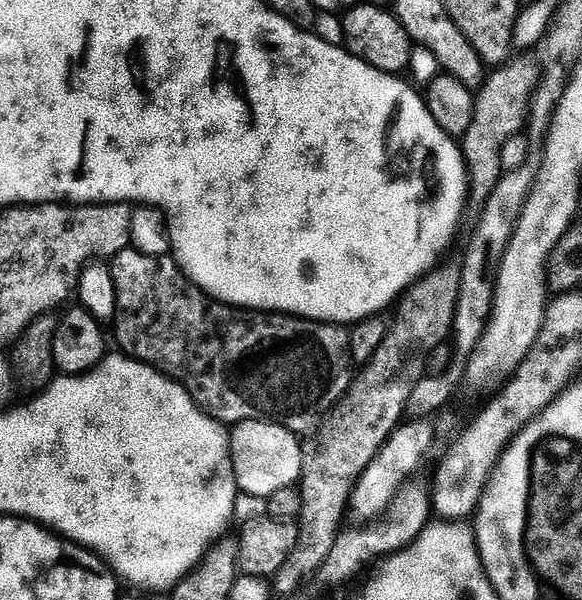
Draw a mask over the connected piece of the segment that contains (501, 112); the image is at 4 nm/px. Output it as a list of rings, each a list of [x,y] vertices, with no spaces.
[[[503,65],[493,69],[484,78],[476,94],[474,120],[470,120],[470,128],[464,133],[462,149],[464,165],[470,175],[470,198],[476,204],[482,204],[494,192],[502,173],[500,153],[506,140],[517,137],[525,129],[528,114],[528,103],[532,101],[532,93],[540,83],[541,67]]]

